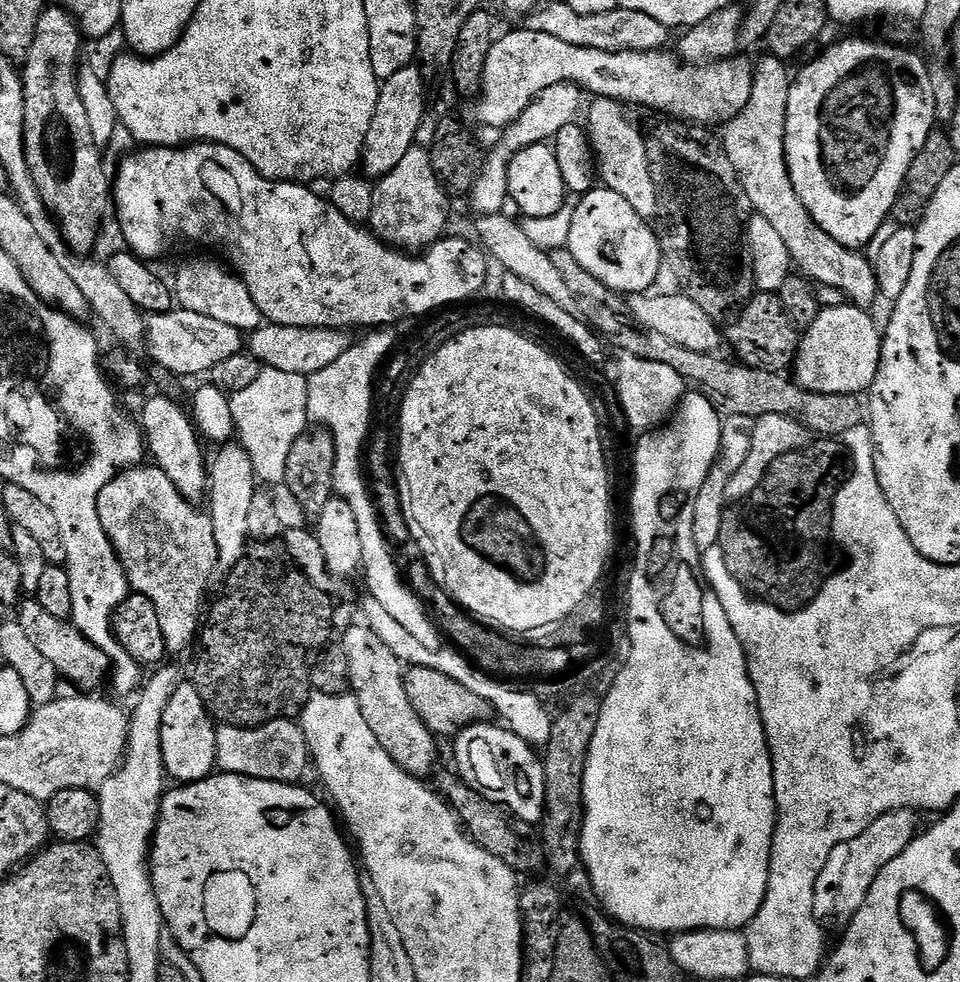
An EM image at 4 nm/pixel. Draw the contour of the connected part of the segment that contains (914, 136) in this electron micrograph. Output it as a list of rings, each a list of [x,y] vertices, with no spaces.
[[[840,40],[832,44],[817,60],[812,60],[800,73],[795,73],[790,98],[786,106],[786,126],[784,127],[784,157],[788,159],[788,173],[794,182],[794,190],[806,206],[810,218],[834,238],[834,242],[842,242],[847,248],[863,249],[877,234],[880,227],[890,220],[892,207],[896,205],[898,194],[906,182],[906,174],[922,146],[926,146],[926,138],[937,127],[936,107],[934,106],[934,86],[930,86],[929,61],[924,61],[916,52],[908,48],[899,48],[896,44],[879,44],[876,40]]]

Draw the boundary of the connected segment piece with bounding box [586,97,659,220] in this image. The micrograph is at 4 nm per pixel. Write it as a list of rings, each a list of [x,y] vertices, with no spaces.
[[[597,97],[588,114],[586,131],[595,155],[596,170],[601,183],[630,202],[640,217],[652,220],[659,213],[659,196],[649,164],[647,137],[630,120],[621,101]]]

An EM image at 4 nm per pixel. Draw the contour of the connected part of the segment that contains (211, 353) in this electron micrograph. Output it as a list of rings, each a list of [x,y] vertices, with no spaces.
[[[183,310],[171,312],[157,312],[149,315],[146,320],[146,344],[152,348],[152,356],[168,371],[176,376],[200,376],[211,373],[218,362],[225,358],[234,358],[234,354],[245,351],[245,333],[238,331],[234,326],[226,326],[226,322],[218,322],[215,318],[206,318],[206,314],[194,314]]]

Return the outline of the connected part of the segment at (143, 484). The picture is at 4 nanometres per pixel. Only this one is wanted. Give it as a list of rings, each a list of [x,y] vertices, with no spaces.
[[[133,466],[119,472],[112,481],[98,494],[98,518],[102,522],[102,528],[106,530],[106,534],[110,538],[110,542],[114,546],[116,556],[120,559],[120,565],[124,567],[124,573],[128,579],[128,587],[135,595],[150,598],[150,602],[154,602],[154,606],[158,610],[158,622],[162,625],[162,634],[164,641],[168,647],[168,652],[184,652],[188,647],[193,647],[194,641],[197,639],[198,633],[202,628],[202,612],[200,616],[200,607],[204,604],[204,591],[208,588],[208,583],[212,580],[212,571],[217,571],[216,563],[216,543],[214,542],[214,522],[211,515],[203,507],[197,506],[193,501],[188,500],[179,492],[178,487],[167,477],[166,473],[157,466]]]

